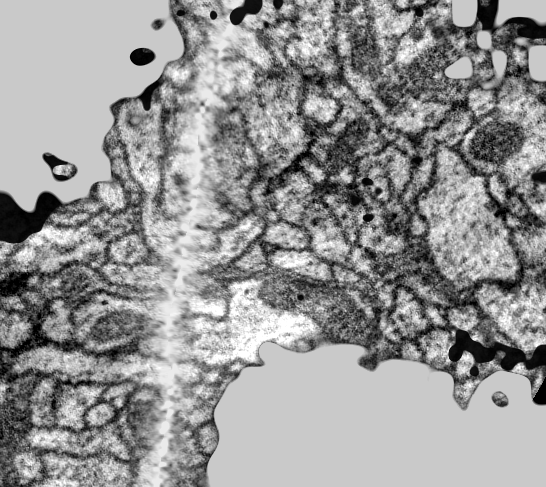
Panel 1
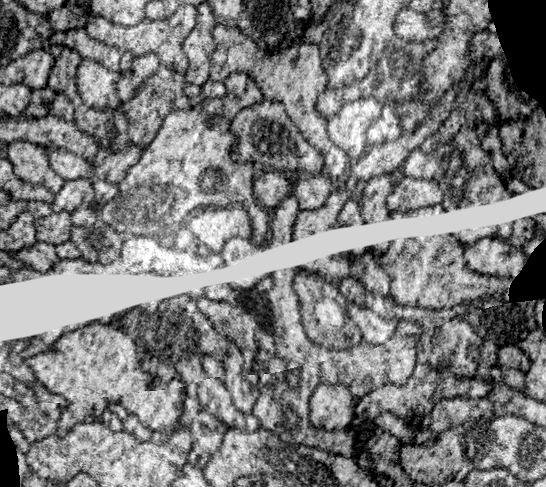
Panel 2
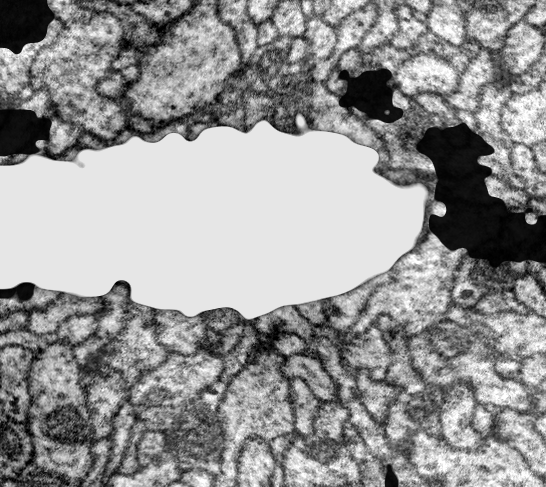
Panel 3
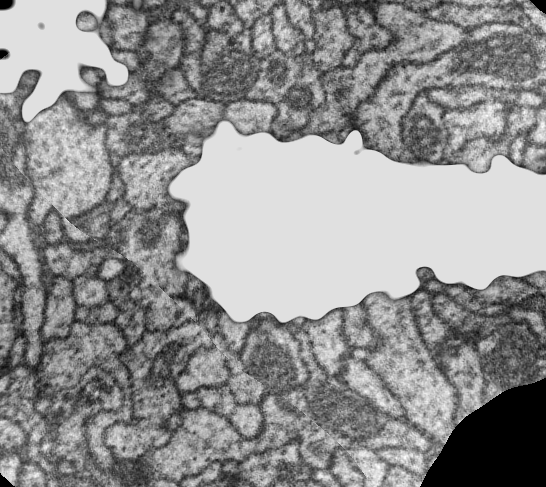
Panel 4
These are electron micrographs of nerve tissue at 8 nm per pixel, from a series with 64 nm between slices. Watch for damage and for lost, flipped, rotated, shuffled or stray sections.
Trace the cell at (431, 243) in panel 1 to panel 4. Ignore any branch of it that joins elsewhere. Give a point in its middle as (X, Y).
(71, 172)

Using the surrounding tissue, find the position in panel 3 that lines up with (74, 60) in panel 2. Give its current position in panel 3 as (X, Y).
(456, 63)

